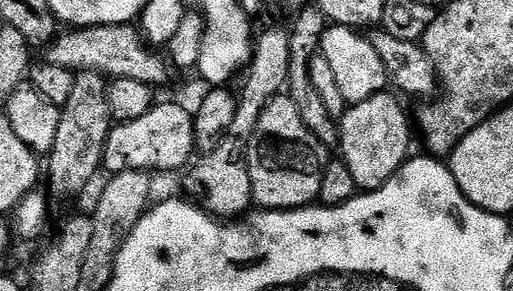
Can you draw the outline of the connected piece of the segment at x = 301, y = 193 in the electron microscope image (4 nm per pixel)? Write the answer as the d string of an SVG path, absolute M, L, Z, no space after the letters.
M288 95L277 96L266 104L247 141L247 155L253 204L258 209L288 214L292 208L308 208L325 184L327 149L303 124Z

